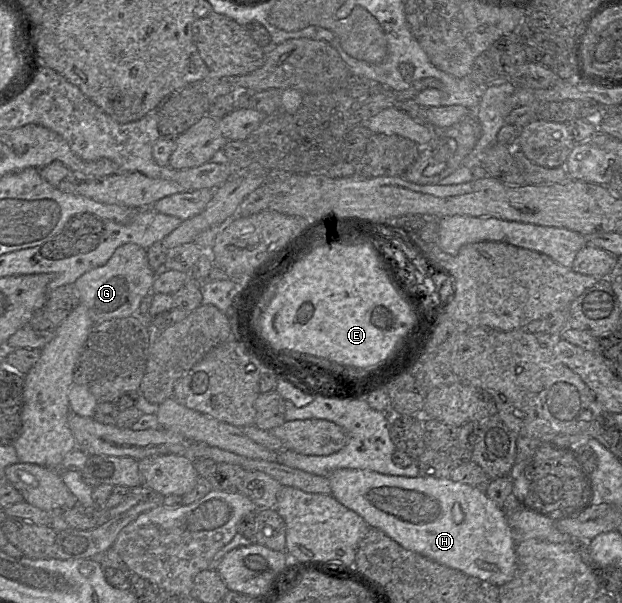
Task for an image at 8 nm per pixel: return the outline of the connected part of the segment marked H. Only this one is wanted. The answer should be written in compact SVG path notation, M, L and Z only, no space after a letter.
M337 469L328 479L336 500L403 548L498 587L514 578L517 543L506 512L485 491L450 478L403 477L359 469Z

